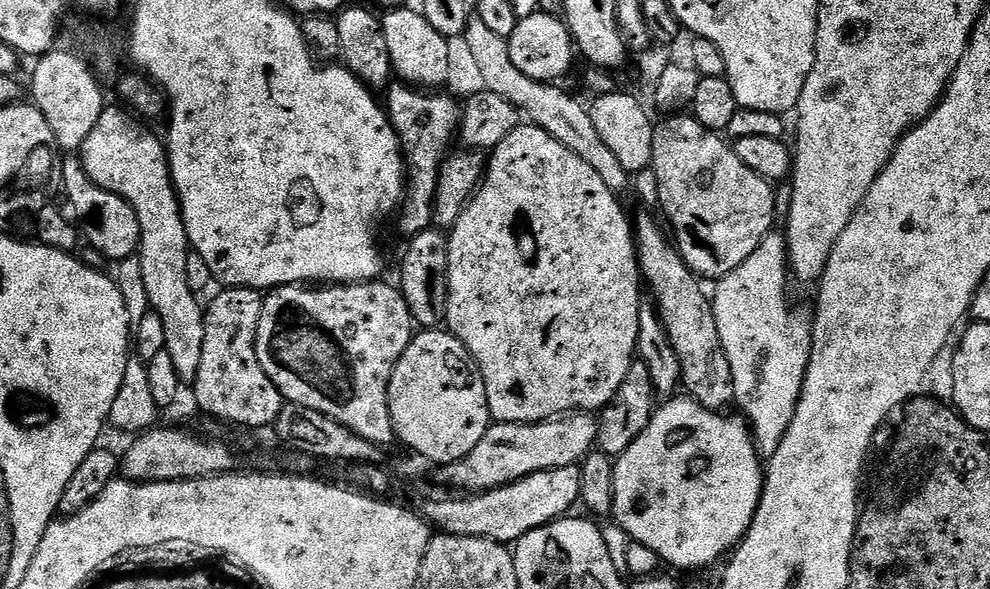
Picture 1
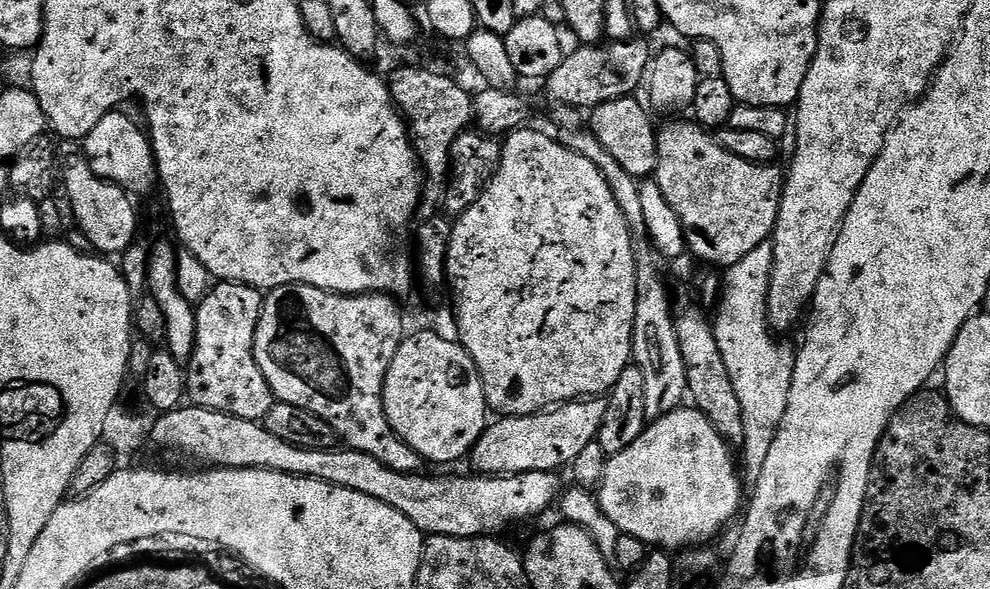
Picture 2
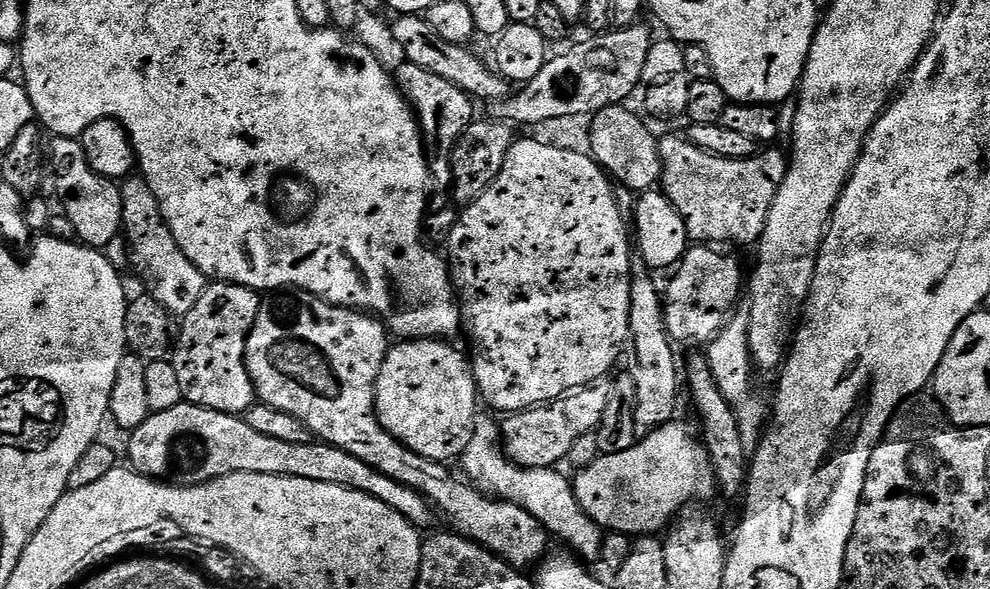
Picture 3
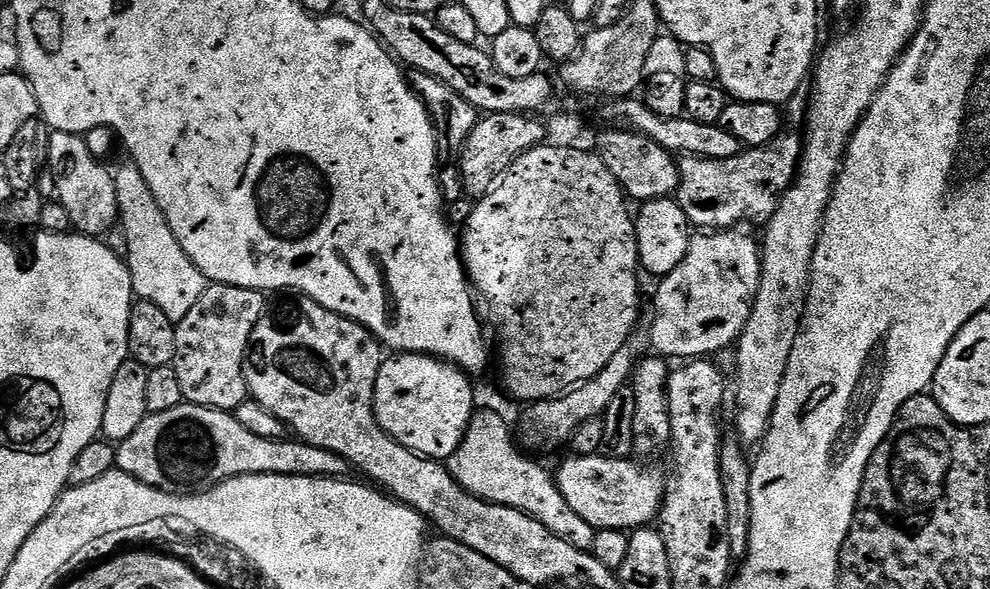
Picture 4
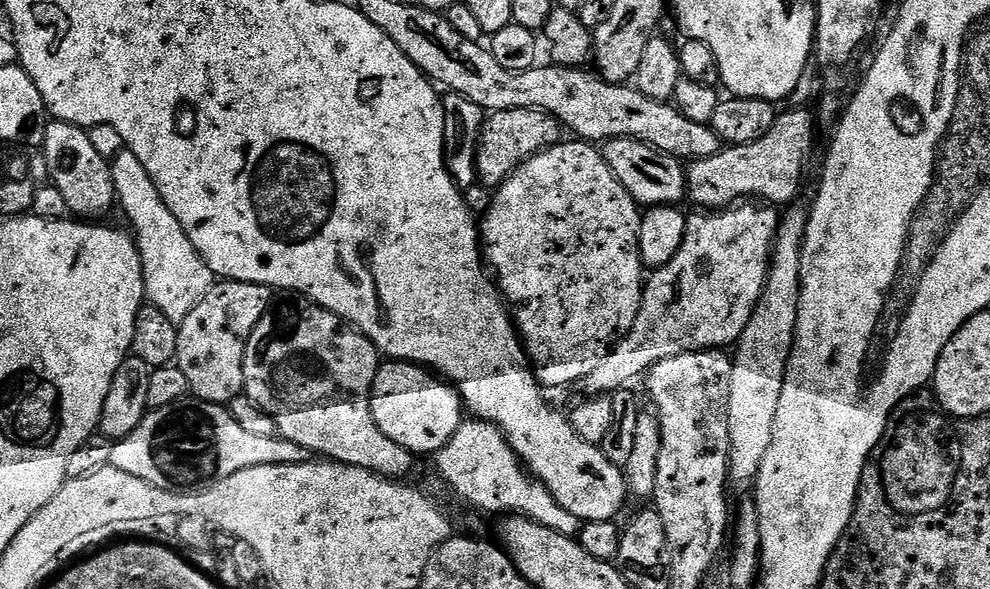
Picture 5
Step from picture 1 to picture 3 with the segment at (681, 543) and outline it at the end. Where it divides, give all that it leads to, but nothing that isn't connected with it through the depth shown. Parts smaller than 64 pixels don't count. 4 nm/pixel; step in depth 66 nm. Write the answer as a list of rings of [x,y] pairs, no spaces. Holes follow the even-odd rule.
[[[678,423],[662,425],[654,433],[637,439],[630,450],[601,455],[590,466],[575,473],[578,502],[601,529],[627,532],[633,538],[660,534],[691,500],[708,500],[717,494],[716,467],[707,447],[697,433],[696,437],[686,425]]]

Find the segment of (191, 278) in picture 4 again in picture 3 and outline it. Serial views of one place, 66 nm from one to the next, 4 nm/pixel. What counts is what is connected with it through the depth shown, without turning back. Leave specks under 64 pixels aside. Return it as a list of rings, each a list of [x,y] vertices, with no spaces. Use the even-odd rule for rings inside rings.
[[[132,176],[121,185],[123,194],[124,236],[130,248],[133,264],[149,278],[151,293],[164,305],[171,315],[182,318],[194,308],[208,285],[208,278],[182,253],[174,240],[158,200],[143,177]]]

